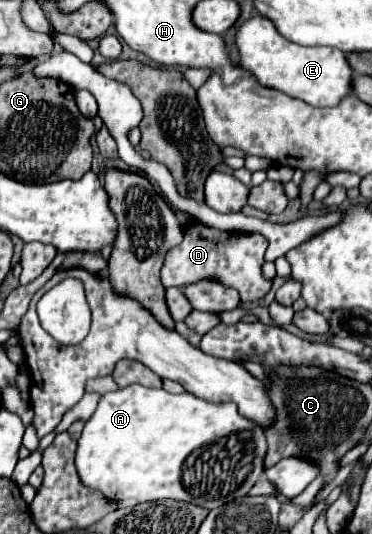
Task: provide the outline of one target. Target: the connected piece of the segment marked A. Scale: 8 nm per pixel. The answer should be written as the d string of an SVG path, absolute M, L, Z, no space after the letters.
M131 385L115 393L105 393L99 399L93 417L81 433L75 465L81 481L91 489L99 489L109 501L137 499L145 503L175 499L211 511L249 493L263 475L265 453L267 441L263 427L239 415L235 403L211 403L191 393L171 395L165 389Z

